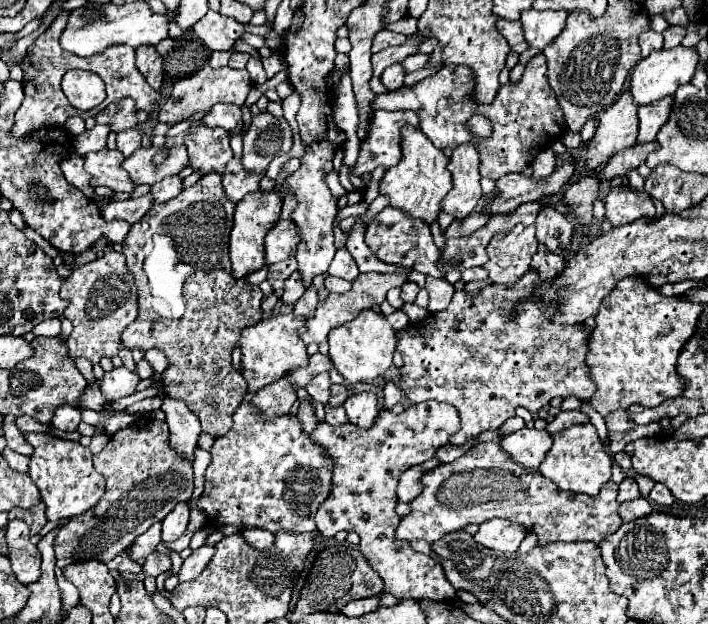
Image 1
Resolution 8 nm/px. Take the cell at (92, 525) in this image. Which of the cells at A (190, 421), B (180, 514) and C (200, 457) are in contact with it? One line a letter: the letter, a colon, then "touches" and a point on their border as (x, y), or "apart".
A: touches (173, 446)
B: touches (172, 509)
C: touches (193, 477)

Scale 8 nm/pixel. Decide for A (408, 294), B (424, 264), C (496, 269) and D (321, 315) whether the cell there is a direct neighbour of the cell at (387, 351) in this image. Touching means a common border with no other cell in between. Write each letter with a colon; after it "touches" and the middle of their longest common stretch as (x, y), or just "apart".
A: apart
B: apart
C: apart
D: touches (348, 322)

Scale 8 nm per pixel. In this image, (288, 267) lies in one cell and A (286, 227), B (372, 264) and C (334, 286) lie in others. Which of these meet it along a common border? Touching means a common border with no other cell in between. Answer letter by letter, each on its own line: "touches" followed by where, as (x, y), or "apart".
A: touches (281, 260)
B: apart
C: apart

